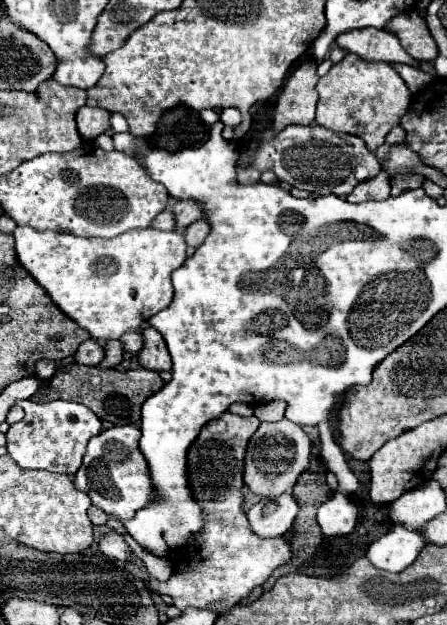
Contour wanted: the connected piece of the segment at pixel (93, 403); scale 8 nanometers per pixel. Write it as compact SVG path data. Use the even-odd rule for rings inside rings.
M79 363L63 365L49 381L43 383L43 387L31 397L33 401L75 401L87 405L91 411L97 413L99 419L109 421L113 425L127 425L127 423L139 423L141 405L147 397L157 393L163 387L163 379L157 371L151 369L129 369L129 371L117 371L117 369L101 369L101 367L87 367Z

